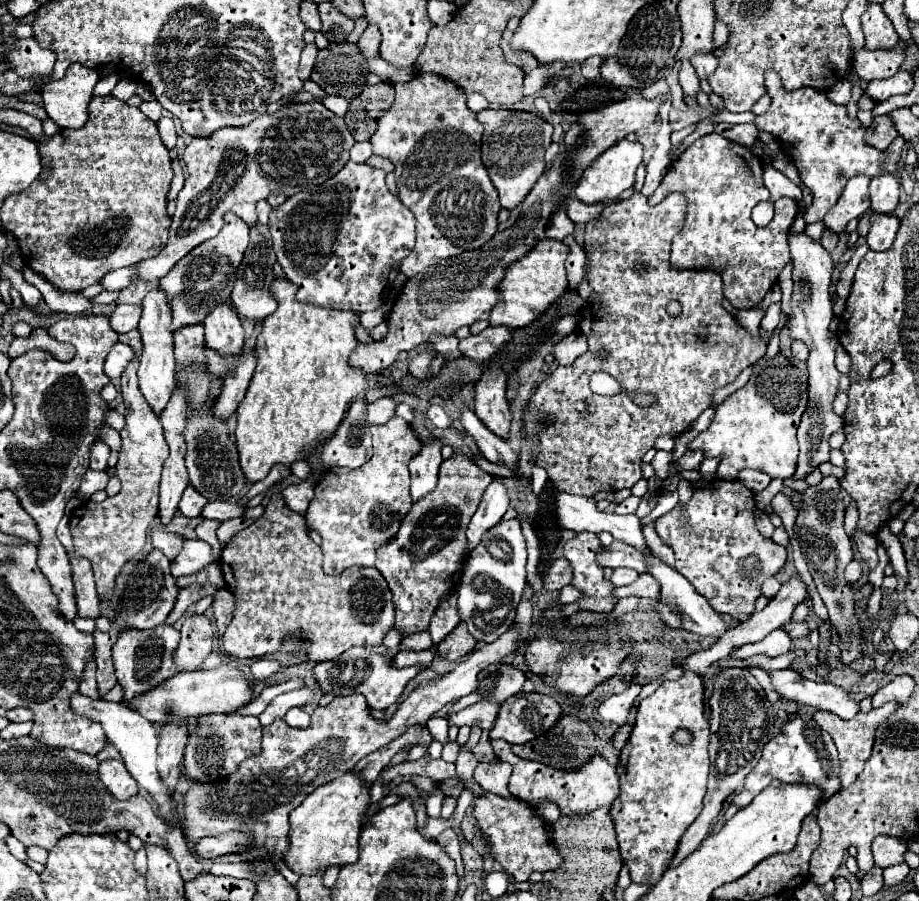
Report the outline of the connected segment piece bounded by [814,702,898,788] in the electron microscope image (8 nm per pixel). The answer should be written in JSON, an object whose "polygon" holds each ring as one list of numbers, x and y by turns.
{"polygon":[[888,702,888,704,880,706,878,710,872,710,870,714,862,714,862,712,860,712,860,714,854,716,852,720,842,720,842,718,838,718,838,716,834,716,834,714,830,714,830,712,822,712,822,710,814,712,814,720,818,722,818,726,820,726,822,730,826,730,826,732,834,738,836,748,838,748,838,752,840,752,842,788,850,786,850,784,858,778,858,774,862,772,864,762,868,760,870,750,872,750,872,746,874,746,874,732,876,732,876,728,890,716,890,712,894,712,894,706,898,706,898,704,896,704,896,702]]}

